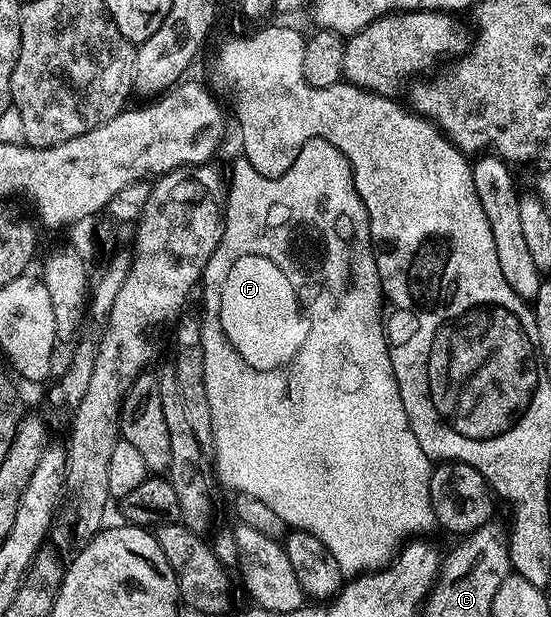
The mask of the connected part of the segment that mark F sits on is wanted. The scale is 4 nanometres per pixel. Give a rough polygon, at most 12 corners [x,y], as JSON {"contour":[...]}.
{"contour":[[236,159],[220,485],[374,574],[436,527],[351,163]]}

